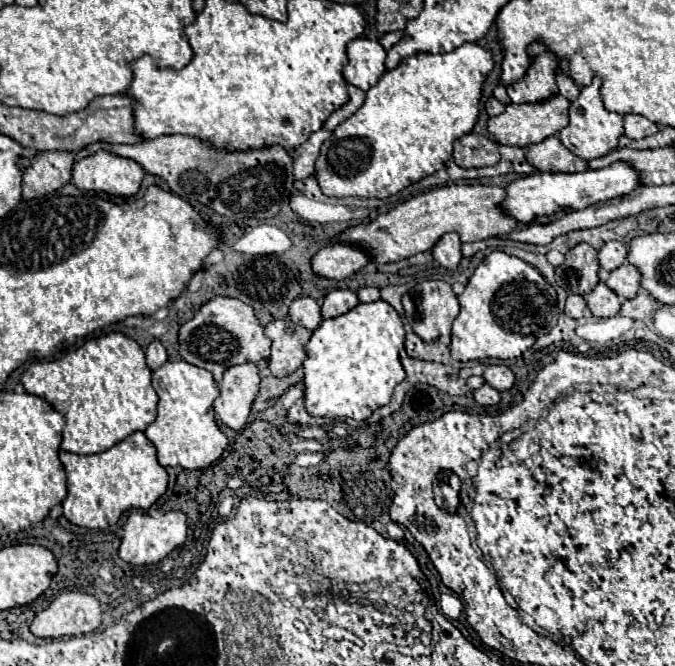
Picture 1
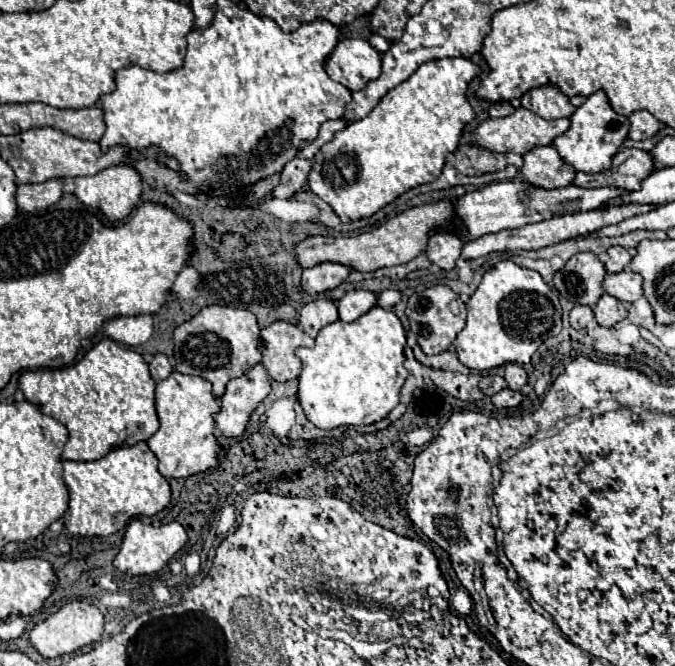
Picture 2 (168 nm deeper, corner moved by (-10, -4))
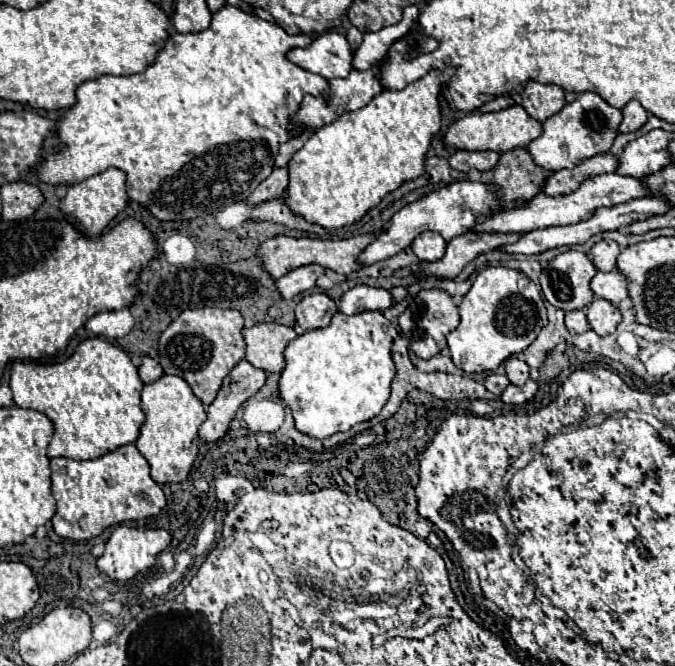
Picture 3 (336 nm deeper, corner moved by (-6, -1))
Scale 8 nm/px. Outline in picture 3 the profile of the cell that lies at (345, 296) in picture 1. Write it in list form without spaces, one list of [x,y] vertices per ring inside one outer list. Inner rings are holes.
[[[358,285],[348,289],[342,299],[340,299],[340,313],[344,315],[354,315],[354,313],[362,313],[362,311],[384,311],[390,309],[394,305],[392,293],[386,289],[376,289],[376,287],[368,287],[368,285]]]

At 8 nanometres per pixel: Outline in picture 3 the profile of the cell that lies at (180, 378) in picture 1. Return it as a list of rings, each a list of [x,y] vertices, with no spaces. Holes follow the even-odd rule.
[[[162,375],[158,381],[144,385],[140,407],[146,419],[134,445],[150,463],[150,477],[158,485],[184,481],[198,455],[198,427],[206,421],[204,405],[182,377]]]

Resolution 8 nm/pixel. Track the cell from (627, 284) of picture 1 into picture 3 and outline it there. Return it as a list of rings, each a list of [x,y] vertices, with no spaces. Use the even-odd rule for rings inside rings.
[[[598,271],[590,283],[590,289],[594,291],[596,297],[600,299],[606,299],[614,305],[618,305],[622,299],[628,297],[628,283],[626,283],[626,277],[618,271],[608,271],[608,273],[602,273]]]

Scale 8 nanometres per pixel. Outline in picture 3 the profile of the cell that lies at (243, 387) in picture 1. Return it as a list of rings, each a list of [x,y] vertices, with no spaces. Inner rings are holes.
[[[240,361],[230,371],[230,375],[226,375],[222,389],[218,391],[216,399],[210,403],[208,417],[198,429],[200,439],[206,443],[222,439],[236,411],[264,385],[264,381],[266,381],[266,373],[262,369],[252,367],[248,361]]]

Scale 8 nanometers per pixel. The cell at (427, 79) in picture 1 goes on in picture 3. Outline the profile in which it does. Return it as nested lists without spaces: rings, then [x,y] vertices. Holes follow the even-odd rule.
[[[454,67],[434,69],[422,79],[406,85],[402,91],[382,91],[366,107],[344,113],[334,123],[318,129],[288,163],[290,183],[286,187],[284,203],[290,207],[290,211],[324,229],[340,229],[360,221],[372,207],[382,201],[382,197],[398,189],[404,181],[420,177],[424,173],[430,139],[440,131],[438,95],[454,71]]]

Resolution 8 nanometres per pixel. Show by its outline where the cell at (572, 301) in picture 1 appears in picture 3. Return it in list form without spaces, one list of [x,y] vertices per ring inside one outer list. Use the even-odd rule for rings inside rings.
[[[580,309],[566,313],[566,327],[568,327],[570,333],[584,333],[584,331],[590,329],[590,325],[586,321],[586,315]]]

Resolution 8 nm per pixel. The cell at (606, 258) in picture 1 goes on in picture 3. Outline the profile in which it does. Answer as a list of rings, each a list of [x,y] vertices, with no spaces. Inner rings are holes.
[[[600,241],[600,243],[594,243],[594,247],[590,249],[590,259],[598,271],[614,271],[618,253],[620,253],[618,243]]]

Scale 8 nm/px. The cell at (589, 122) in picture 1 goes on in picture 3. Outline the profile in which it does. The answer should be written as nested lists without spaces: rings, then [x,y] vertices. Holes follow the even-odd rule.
[[[580,93],[572,103],[546,121],[542,121],[542,135],[534,139],[526,149],[534,163],[546,171],[572,169],[580,161],[606,153],[612,147],[614,137],[618,135],[618,125],[622,113],[616,107],[610,107],[598,93]]]

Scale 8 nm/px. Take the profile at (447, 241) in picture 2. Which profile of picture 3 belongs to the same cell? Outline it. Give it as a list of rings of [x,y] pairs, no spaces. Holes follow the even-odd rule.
[[[424,231],[410,247],[420,261],[438,261],[446,253],[446,241],[434,231]]]

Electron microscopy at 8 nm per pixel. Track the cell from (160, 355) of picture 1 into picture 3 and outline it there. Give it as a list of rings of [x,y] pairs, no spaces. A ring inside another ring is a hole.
[[[144,357],[142,359],[142,365],[138,367],[138,375],[144,383],[152,383],[156,379],[160,379],[164,373],[162,373],[162,367],[160,363],[156,363],[152,357]]]

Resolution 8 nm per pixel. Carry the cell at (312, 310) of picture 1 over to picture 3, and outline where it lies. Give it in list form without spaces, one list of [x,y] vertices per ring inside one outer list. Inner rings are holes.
[[[312,293],[298,303],[296,323],[306,331],[328,327],[336,311],[338,311],[336,303],[326,293]]]

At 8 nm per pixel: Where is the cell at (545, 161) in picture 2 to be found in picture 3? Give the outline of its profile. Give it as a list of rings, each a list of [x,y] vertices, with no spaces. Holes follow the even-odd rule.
[[[520,147],[512,149],[500,155],[496,167],[492,169],[492,179],[490,183],[500,189],[500,199],[502,201],[518,201],[518,199],[530,199],[536,193],[540,193],[542,183],[550,171],[540,169],[530,153]]]

